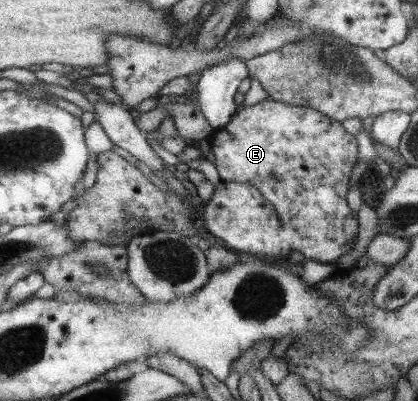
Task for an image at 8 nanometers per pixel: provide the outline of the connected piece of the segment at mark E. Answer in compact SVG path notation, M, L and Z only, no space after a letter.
M271 98L244 107L241 111L237 111L233 118L221 128L221 142L217 142L217 170L221 180L227 182L239 182L239 184L251 184L255 186L273 206L275 206L284 230L289 234L289 244L292 250L301 252L305 258L313 259L322 263L335 263L343 254L350 252L351 239L358 236L359 232L359 216L351 210L349 202L347 202L347 193L349 190L349 180L351 171L358 162L357 137L350 132L345 131L342 122L329 118L326 114L320 113L318 110L307 106L293 106L284 102L279 102Z

